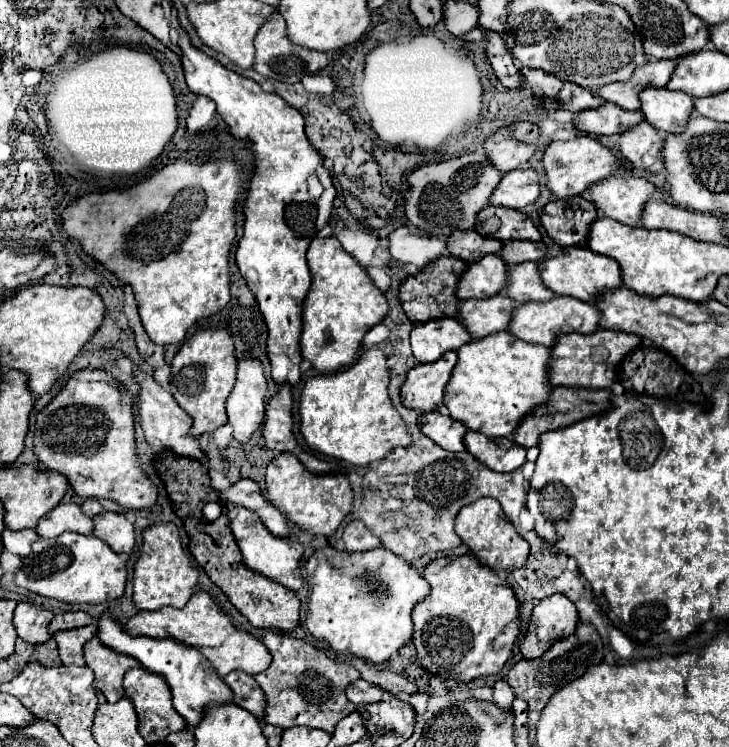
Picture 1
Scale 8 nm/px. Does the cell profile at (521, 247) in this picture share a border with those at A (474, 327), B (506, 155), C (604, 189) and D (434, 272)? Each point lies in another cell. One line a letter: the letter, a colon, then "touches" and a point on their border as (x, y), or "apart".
A: apart
B: apart
C: apart
D: apart

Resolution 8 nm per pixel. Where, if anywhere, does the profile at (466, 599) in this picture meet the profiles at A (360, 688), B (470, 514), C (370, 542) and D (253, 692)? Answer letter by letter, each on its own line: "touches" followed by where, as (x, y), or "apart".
A: apart
B: touches (481, 562)
C: apart
D: apart

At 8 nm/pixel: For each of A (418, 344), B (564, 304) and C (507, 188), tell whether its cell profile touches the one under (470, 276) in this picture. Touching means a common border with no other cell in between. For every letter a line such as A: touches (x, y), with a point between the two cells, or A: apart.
A: apart
B: apart
C: apart

